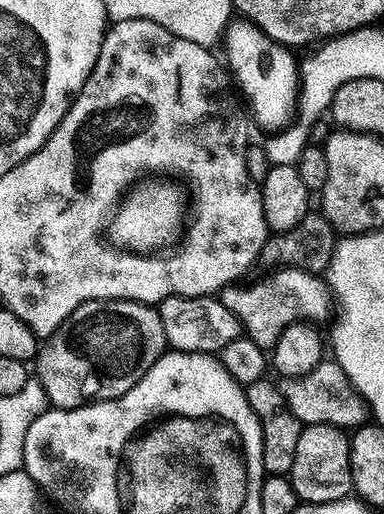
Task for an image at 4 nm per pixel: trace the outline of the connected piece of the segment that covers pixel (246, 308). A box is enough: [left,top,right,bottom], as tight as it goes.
[220,268,336,349]

